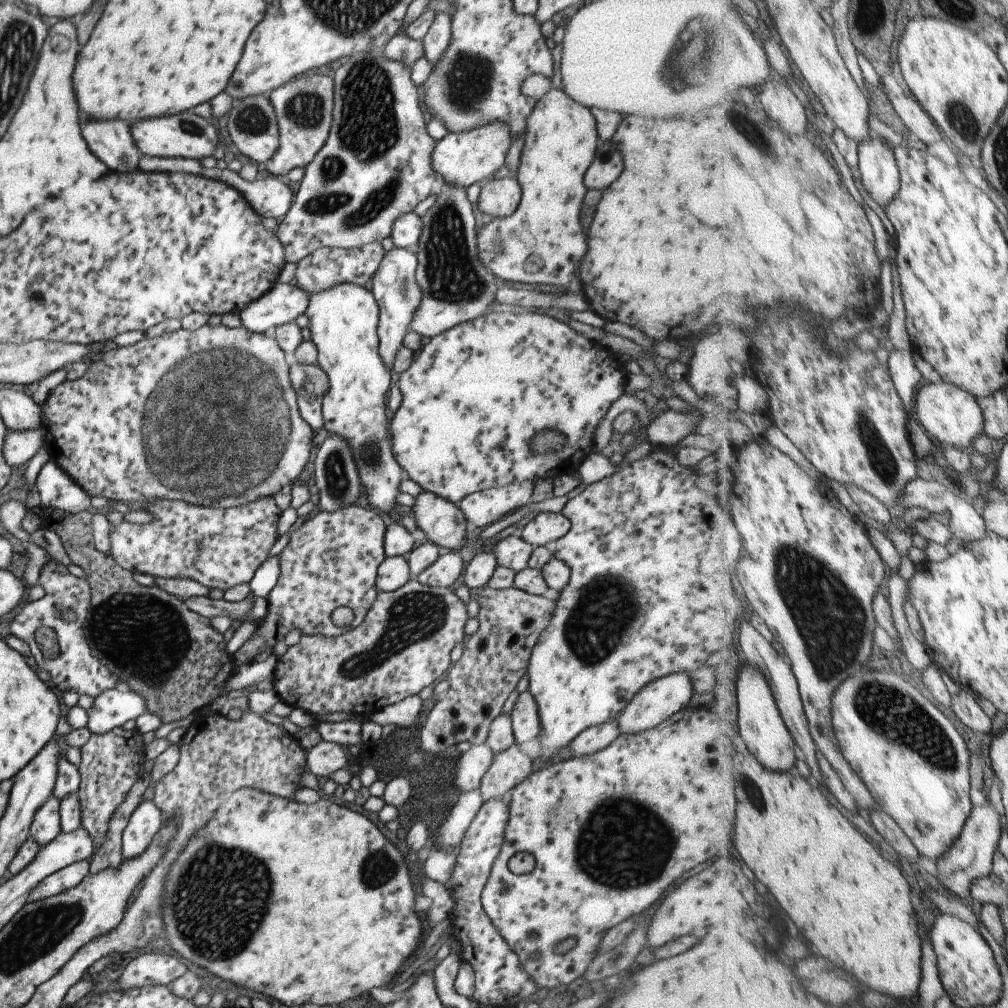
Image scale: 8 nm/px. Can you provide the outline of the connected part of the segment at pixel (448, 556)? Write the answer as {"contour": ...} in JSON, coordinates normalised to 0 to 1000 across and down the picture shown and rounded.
{"contour":[[[439,547],[425,563],[422,563],[413,574],[427,582],[448,581],[460,565],[460,558],[452,547]]]}

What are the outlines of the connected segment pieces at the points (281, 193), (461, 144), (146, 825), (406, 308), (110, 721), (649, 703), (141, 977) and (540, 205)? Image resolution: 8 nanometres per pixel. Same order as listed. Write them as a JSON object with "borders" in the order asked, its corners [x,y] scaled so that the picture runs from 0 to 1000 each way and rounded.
{"borders":[[[[201,166],[198,175],[235,187],[252,210],[261,216],[275,218],[278,214],[283,214],[290,204],[292,190],[288,188],[288,185],[274,175],[267,174],[258,179],[253,178],[251,181],[246,181],[239,177],[237,172],[215,166]]],[[[490,119],[488,123],[469,127],[458,133],[444,132],[438,139],[433,140],[429,151],[429,171],[433,171],[436,180],[450,185],[468,185],[486,178],[502,161],[502,155],[508,145],[508,133],[500,119]]],[[[143,794],[131,805],[127,817],[122,823],[122,853],[137,851],[145,845],[147,837],[155,829],[163,815],[163,808],[153,798],[153,794]]],[[[390,244],[389,248],[380,254],[371,274],[369,274],[368,289],[377,308],[375,349],[377,349],[377,355],[381,357],[385,367],[389,366],[395,346],[401,343],[401,333],[407,328],[409,313],[419,300],[420,289],[417,288],[412,274],[415,261],[412,248]]],[[[124,680],[103,685],[93,691],[92,699],[85,704],[85,722],[90,728],[105,728],[126,714],[137,712],[145,705],[145,694]]],[[[668,667],[659,673],[641,679],[611,711],[615,729],[633,728],[633,726],[651,722],[659,715],[672,710],[678,702],[683,701],[688,690],[687,675],[683,669],[684,667]]],[[[143,945],[129,953],[122,966],[109,977],[107,984],[141,980],[141,978],[167,978],[186,962],[185,956],[173,946]]],[[[547,87],[538,96],[534,97],[532,105],[528,107],[528,111],[524,113],[522,117],[522,134],[519,147],[516,153],[516,163],[511,173],[514,183],[516,183],[516,190],[518,190],[516,202],[514,208],[504,214],[504,216],[487,216],[483,222],[479,222],[478,226],[474,228],[472,233],[472,244],[474,244],[474,256],[476,260],[484,266],[484,268],[491,274],[494,279],[501,281],[516,280],[516,282],[530,282],[530,284],[554,284],[554,286],[560,286],[563,290],[576,290],[578,288],[578,281],[573,274],[573,268],[575,268],[575,260],[577,256],[581,254],[581,248],[583,248],[583,238],[581,238],[581,232],[577,228],[577,220],[575,220],[575,212],[577,212],[577,204],[575,200],[579,200],[579,194],[583,190],[583,187],[579,185],[579,173],[583,169],[583,165],[587,163],[589,159],[589,153],[591,153],[591,143],[593,143],[593,131],[591,131],[591,119],[589,115],[585,113],[585,108],[573,101],[569,101],[565,95],[562,95],[560,90]]]]}

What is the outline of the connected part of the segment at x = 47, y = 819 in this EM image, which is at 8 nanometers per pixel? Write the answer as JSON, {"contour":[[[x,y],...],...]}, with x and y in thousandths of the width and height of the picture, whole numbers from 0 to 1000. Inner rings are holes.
{"contour":[[[52,788],[48,792],[48,796],[42,798],[38,802],[38,806],[34,808],[30,827],[34,831],[34,835],[42,840],[46,839],[46,835],[54,833],[60,825],[59,794]]]}

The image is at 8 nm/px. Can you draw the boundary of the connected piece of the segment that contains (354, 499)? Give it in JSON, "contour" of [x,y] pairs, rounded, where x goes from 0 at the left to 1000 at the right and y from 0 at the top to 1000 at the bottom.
{"contour":[[[327,429],[327,432],[321,437],[315,450],[313,450],[313,456],[312,456],[309,480],[316,489],[314,506],[319,508],[333,508],[341,502],[351,502],[360,492],[361,484],[357,480],[357,468],[353,464],[353,456],[349,452],[349,446],[341,435]]]}

